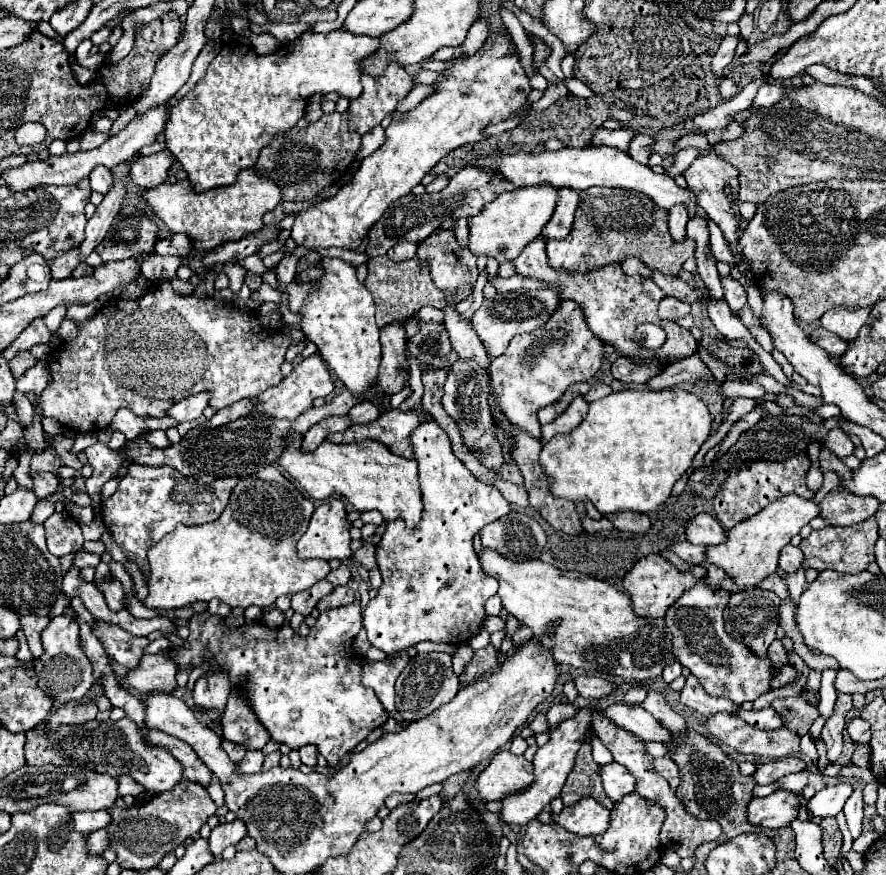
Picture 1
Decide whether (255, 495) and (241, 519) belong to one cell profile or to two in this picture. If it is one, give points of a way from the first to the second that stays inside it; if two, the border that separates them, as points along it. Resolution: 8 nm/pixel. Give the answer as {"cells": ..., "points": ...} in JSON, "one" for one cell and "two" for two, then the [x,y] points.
{"cells":"one","points":[[248,507]]}

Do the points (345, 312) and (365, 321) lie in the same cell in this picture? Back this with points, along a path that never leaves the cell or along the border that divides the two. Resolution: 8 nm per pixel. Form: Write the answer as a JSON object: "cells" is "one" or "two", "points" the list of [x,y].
{"cells":"one","points":[[362,322]]}

